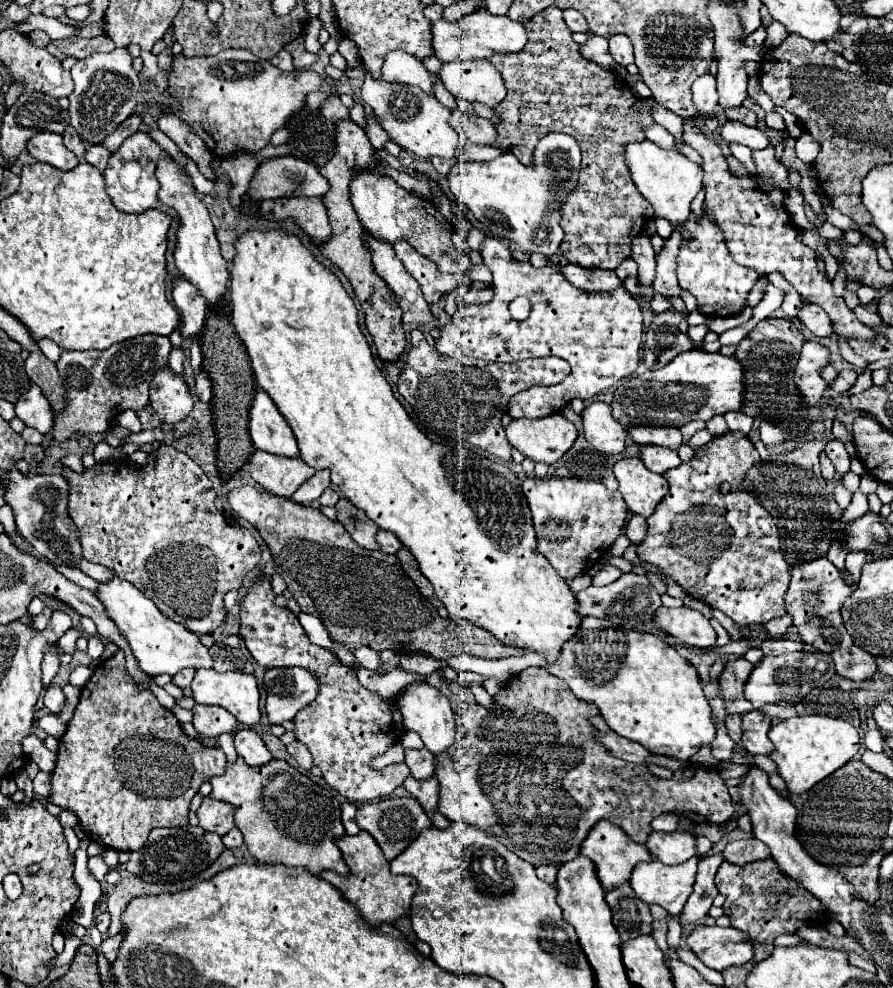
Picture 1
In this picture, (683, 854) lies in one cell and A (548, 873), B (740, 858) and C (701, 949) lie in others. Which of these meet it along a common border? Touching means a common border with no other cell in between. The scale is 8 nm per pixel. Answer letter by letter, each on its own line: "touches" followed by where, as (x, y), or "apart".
A: apart
B: apart
C: apart

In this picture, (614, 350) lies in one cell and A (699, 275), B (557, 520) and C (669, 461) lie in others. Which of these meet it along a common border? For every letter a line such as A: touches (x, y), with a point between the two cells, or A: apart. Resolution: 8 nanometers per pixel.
A: apart
B: apart
C: apart

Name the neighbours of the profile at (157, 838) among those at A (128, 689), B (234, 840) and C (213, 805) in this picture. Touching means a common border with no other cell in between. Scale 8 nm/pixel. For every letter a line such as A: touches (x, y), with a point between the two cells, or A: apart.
A: touches (155, 828)
B: touches (223, 842)
C: touches (209, 830)

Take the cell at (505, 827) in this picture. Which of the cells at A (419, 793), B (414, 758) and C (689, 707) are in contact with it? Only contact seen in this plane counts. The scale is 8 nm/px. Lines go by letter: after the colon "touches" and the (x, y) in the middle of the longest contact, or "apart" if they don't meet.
A: touches (438, 800)
B: touches (434, 765)
C: touches (561, 679)

